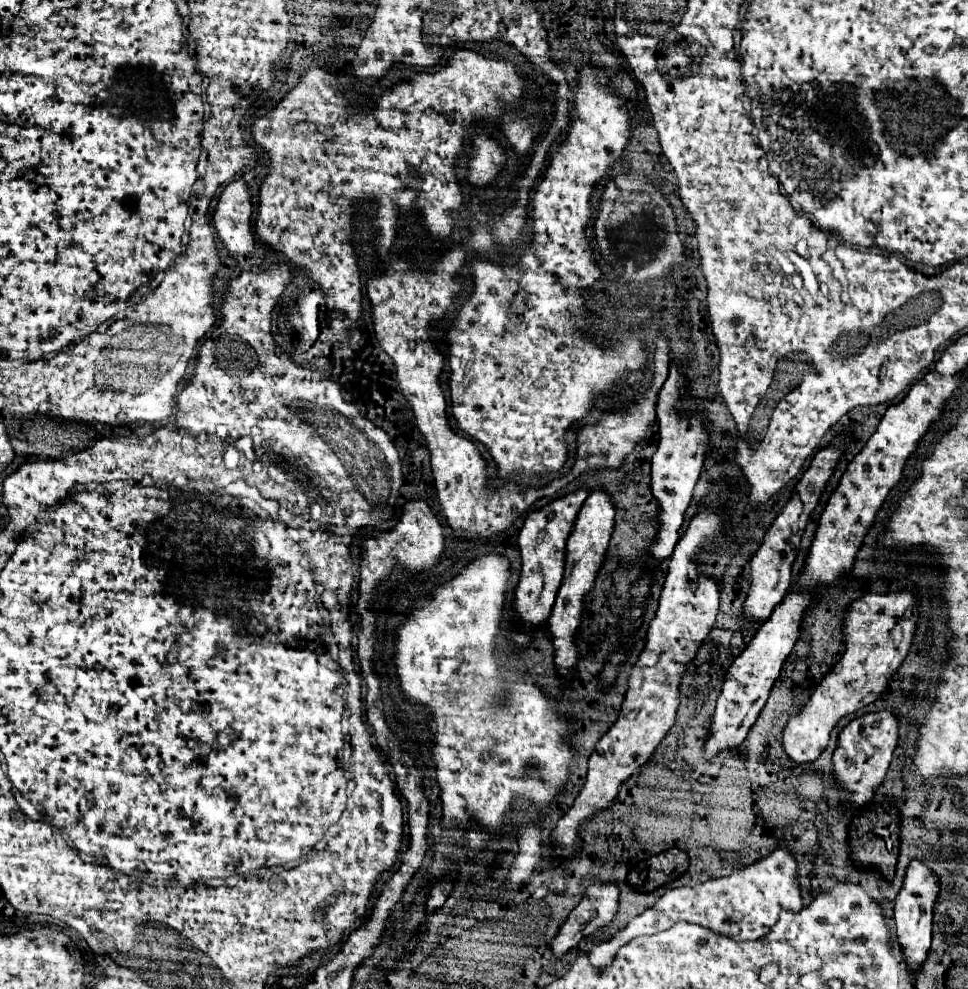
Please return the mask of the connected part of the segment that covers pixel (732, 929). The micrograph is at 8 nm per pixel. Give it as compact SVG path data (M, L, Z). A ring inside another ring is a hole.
M780 839L766 857L756 859L754 863L736 869L728 877L708 879L694 887L676 887L666 889L666 893L644 913L630 919L628 925L618 931L612 939L594 943L590 951L590 959L594 965L608 965L616 955L616 949L638 935L652 935L672 927L676 921L688 921L698 925L708 925L718 933L734 937L738 941L754 941L764 937L770 927L778 921L780 909L802 909L802 891L798 883L798 861L794 851Z

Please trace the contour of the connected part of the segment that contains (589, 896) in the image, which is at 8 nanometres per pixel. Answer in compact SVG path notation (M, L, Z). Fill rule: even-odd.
M592 883L568 915L566 923L560 927L556 939L552 941L552 951L562 957L566 951L576 947L582 937L610 923L618 911L618 897L618 883Z

